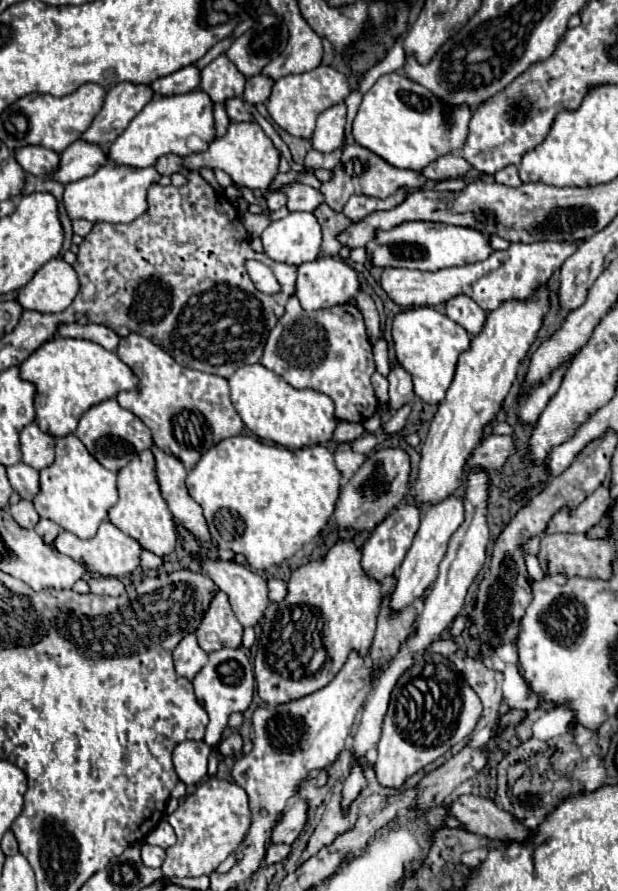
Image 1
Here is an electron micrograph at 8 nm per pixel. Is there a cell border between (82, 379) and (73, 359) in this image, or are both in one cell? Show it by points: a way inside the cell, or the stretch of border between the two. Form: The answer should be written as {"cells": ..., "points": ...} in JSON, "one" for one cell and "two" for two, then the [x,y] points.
{"cells":"one","points":[[78,379],[67,366]]}

